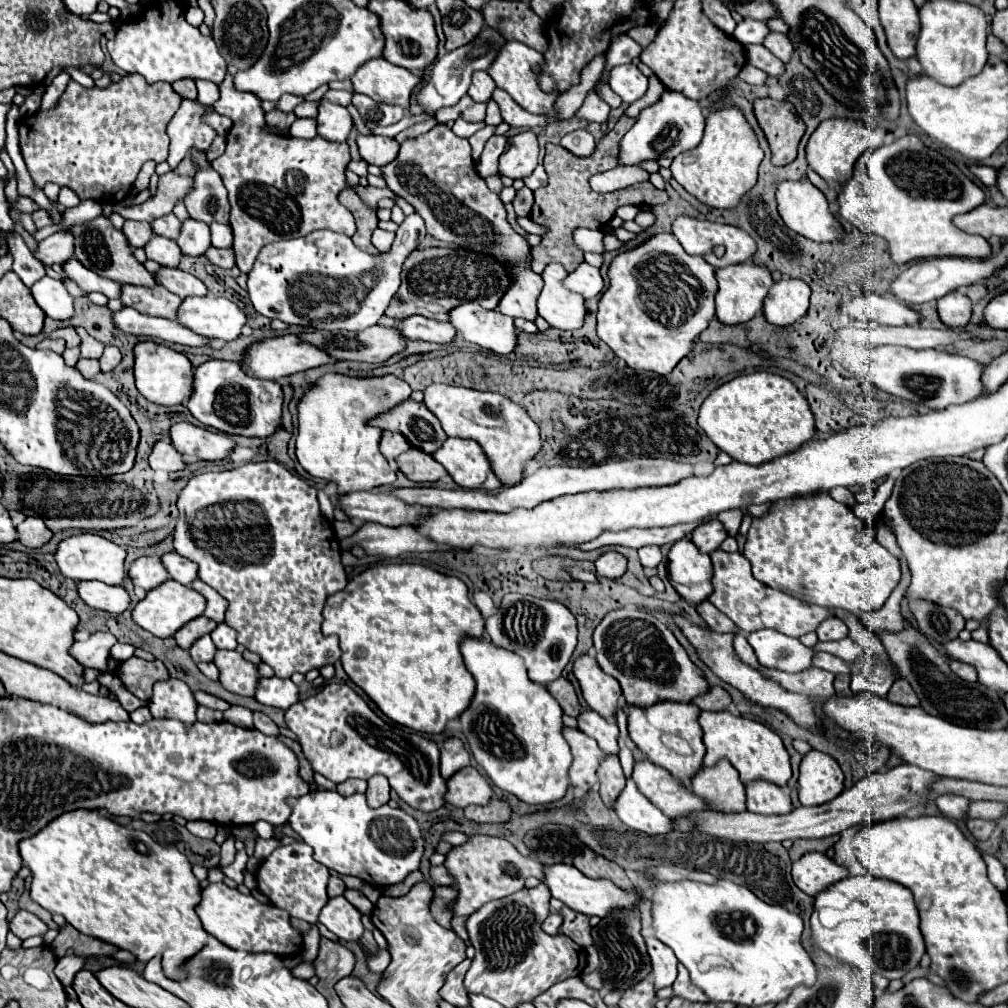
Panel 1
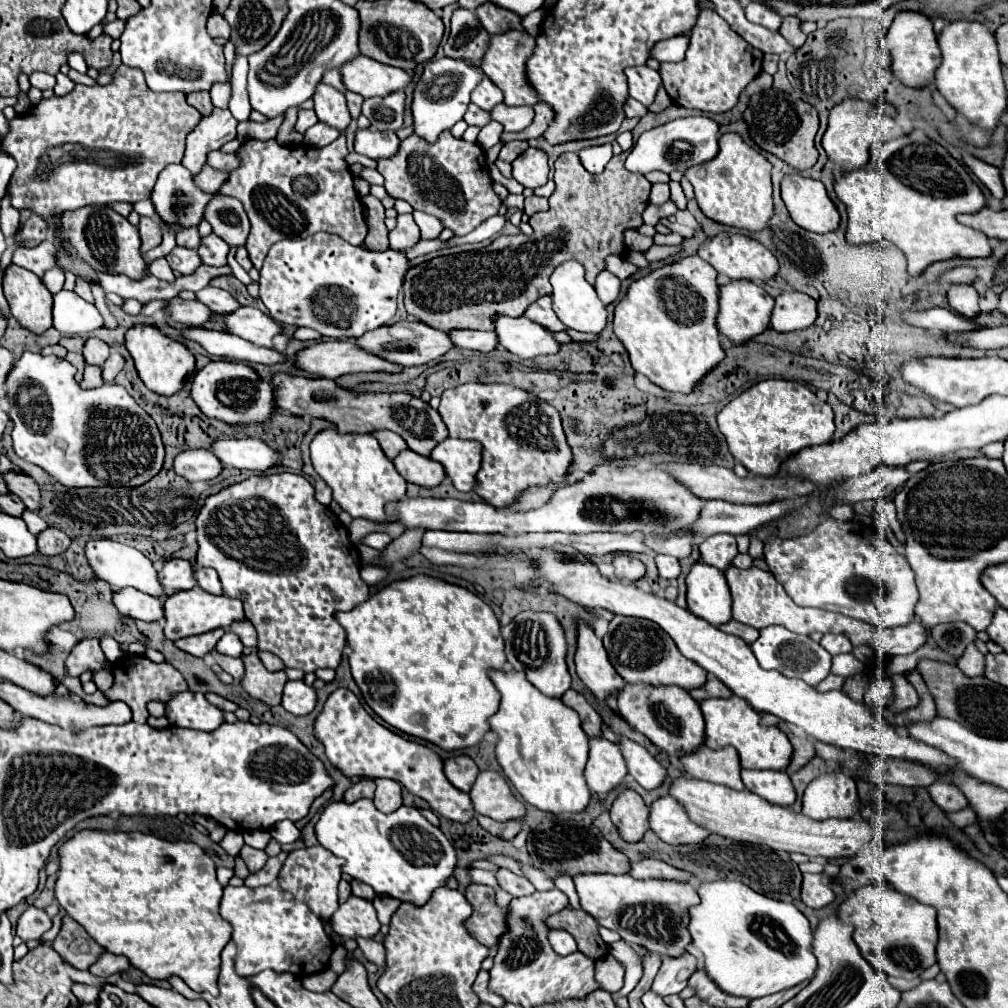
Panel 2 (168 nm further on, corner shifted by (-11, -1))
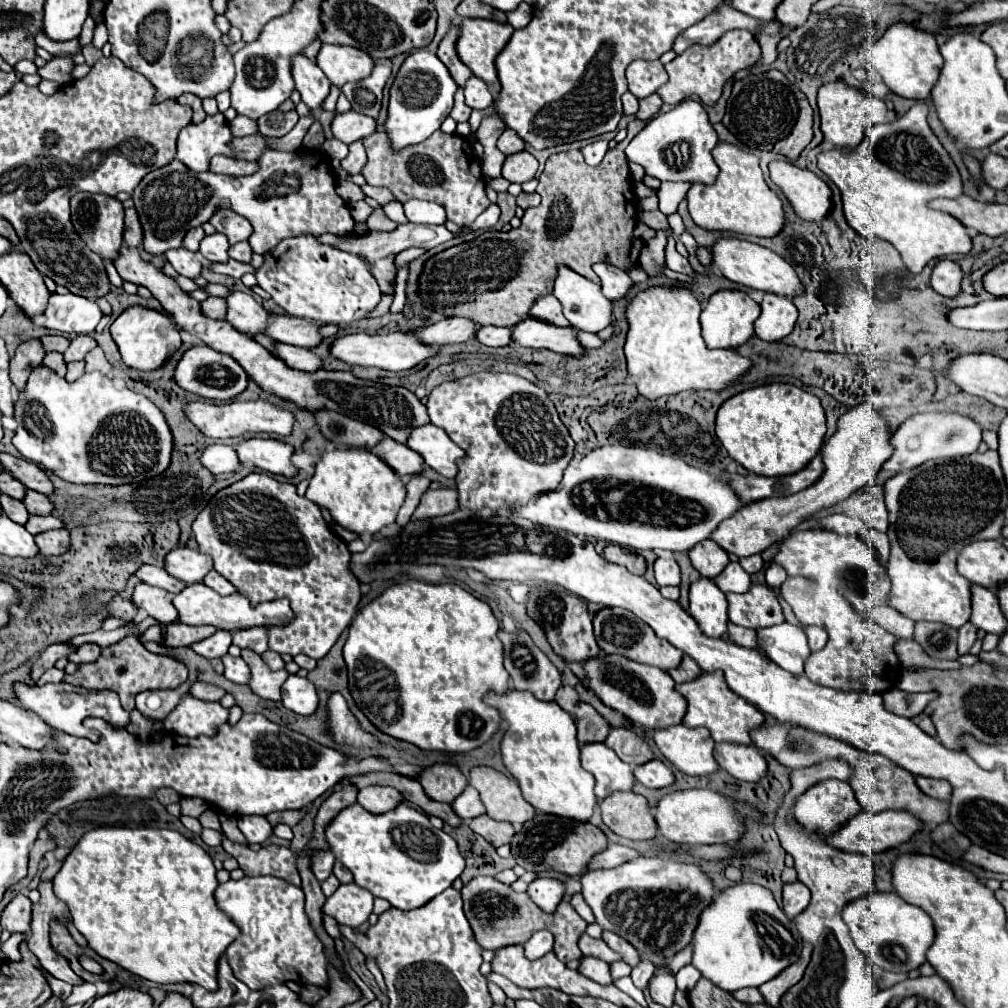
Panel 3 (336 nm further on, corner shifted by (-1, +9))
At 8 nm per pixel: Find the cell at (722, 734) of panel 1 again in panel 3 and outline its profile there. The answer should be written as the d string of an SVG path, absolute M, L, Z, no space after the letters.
M703 671L697 679L687 681L687 683L677 683L675 689L687 699L687 713L683 717L683 723L687 727L707 727L713 741L727 741L727 743L739 743L739 745L751 745L749 741L749 731L759 727L765 717L763 713L747 703L743 697L739 697L737 693L733 693L727 683L725 677L719 671L707 673Z

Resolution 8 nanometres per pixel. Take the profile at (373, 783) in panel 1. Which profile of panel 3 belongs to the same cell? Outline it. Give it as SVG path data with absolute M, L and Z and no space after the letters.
M373 785L373 787L365 787L359 791L357 795L357 803L369 811L369 813L375 813L375 815L381 815L397 805L401 805L405 799L401 797L401 793L393 787L379 787L379 785Z

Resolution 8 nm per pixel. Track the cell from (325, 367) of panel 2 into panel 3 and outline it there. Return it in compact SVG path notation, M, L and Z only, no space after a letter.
M389 331L389 333L377 333L377 335L367 335L367 333L357 333L357 335L345 335L339 337L333 347L331 347L333 357L349 363L349 365L367 365L367 367L379 367L387 371L405 371L413 369L421 361L435 357L439 353L439 347L429 347L423 345L423 341L411 333L401 333L401 331Z

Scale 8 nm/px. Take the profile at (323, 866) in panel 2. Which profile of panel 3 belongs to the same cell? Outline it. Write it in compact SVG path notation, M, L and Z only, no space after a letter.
M317 851L313 853L313 873L319 881L325 881L331 875L335 857L331 851Z

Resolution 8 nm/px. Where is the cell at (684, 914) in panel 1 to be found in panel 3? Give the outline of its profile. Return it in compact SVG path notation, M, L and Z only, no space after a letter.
M737 883L717 893L713 905L701 913L693 935L693 965L725 991L761 987L795 963L799 953L801 935L775 903L773 893L751 883Z

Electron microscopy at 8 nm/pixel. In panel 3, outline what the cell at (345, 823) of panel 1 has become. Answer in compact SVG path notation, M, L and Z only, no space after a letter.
M359 803L343 809L325 829L327 841L331 845L331 853L355 875L355 883L369 889L375 897L387 899L391 907L397 907L401 911L417 909L425 903L429 903L433 897L443 893L447 887L453 885L453 881L463 873L465 859L459 853L457 843L453 837L449 837L445 831L435 829L429 823L429 817L421 813L419 809L413 809L407 803L401 803L399 807L383 813L373 815L367 813Z

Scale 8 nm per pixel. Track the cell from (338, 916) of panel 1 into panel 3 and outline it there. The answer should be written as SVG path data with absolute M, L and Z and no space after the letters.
M357 883L339 885L339 889L327 897L323 911L331 915L339 925L347 925L351 929L357 929L359 925L367 923L371 911L373 911L373 895L359 887Z

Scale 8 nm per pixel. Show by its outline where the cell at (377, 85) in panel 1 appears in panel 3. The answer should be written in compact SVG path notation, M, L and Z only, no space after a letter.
M323 45L317 55L317 65L327 75L331 85L343 87L349 81L361 81L373 69L373 59L361 49L343 45Z

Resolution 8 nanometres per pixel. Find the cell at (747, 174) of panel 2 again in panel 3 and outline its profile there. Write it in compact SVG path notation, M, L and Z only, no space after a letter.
M719 143L713 149L713 157L719 165L719 177L713 185L693 185L687 193L689 213L701 229L707 231L729 231L753 237L775 237L785 227L783 201L763 179L759 157L743 153L739 147Z

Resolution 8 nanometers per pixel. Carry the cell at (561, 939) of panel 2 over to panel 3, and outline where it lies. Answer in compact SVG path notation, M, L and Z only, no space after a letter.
M537 931L525 945L525 957L529 959L539 959L543 957L545 953L553 951L553 935L547 933L547 931Z

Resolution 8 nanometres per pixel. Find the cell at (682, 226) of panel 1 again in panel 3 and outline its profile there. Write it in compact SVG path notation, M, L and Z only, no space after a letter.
M721 239L721 241L717 241L713 247L713 265L729 281L735 281L739 285L745 285L745 287L751 287L751 289L757 289L763 293L775 293L775 295L781 295L787 299L793 299L795 295L805 293L805 287L803 287L801 279L797 277L795 269L791 267L791 263L787 263L781 255L777 255L765 247L743 241L743 239Z

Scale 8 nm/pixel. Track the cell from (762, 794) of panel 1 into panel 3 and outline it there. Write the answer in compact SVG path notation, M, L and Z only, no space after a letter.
M715 743L715 761L741 781L759 781L767 773L765 757L753 745Z

